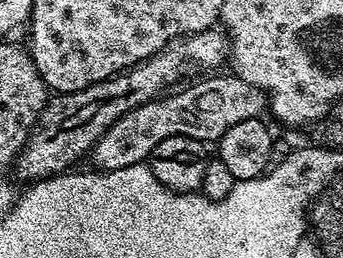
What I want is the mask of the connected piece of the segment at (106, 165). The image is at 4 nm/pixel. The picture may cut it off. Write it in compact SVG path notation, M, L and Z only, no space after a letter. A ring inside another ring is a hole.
M214 73L202 77L199 83L183 89L179 95L175 93L159 97L152 103L145 103L120 117L94 146L92 160L99 172L115 171L131 167L137 163L146 163L150 154L168 137L192 137L207 145L222 139L232 125L240 121L257 119L267 110L266 94L256 85L248 85L248 81L233 73ZM167 98L167 99L166 99Z

